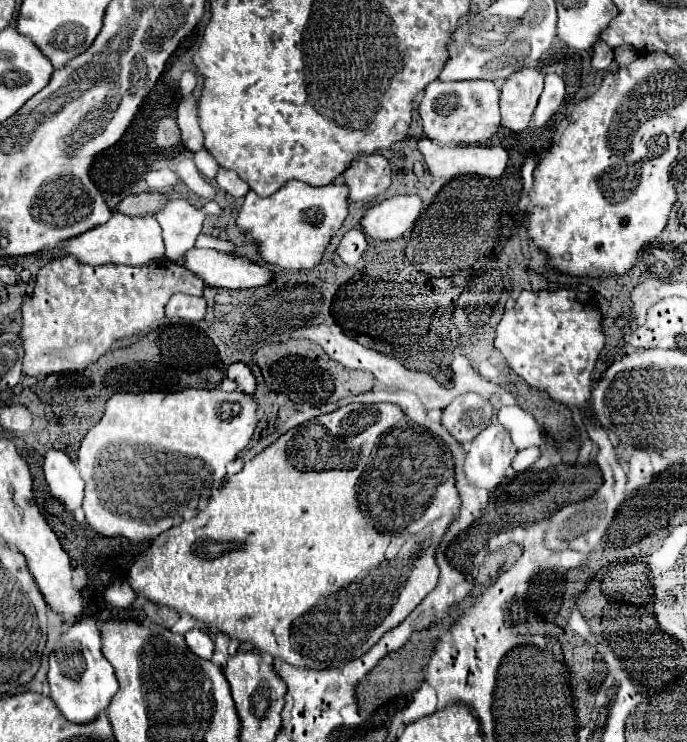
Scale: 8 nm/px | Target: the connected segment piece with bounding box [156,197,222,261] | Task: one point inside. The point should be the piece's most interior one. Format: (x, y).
(181, 223)

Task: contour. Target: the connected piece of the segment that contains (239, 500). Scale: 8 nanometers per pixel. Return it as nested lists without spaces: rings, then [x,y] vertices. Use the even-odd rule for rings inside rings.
[[[352,403],[328,415],[310,419],[302,427],[290,429],[278,441],[274,441],[270,447],[258,453],[252,461],[248,461],[244,469],[232,475],[228,483],[220,489],[220,493],[210,499],[204,511],[200,511],[190,521],[182,521],[180,525],[168,529],[162,537],[154,539],[150,549],[142,553],[130,567],[128,583],[138,595],[146,595],[152,603],[172,607],[178,613],[188,613],[206,627],[216,627],[228,633],[230,637],[240,639],[242,643],[252,643],[260,653],[270,653],[272,657],[282,659],[294,667],[340,667],[344,665],[344,661],[348,663],[364,655],[374,643],[378,643],[378,639],[386,631],[390,631],[394,625],[400,625],[420,605],[420,601],[438,585],[440,571],[434,559],[440,543],[438,535],[446,535],[446,529],[460,513],[460,505],[462,501],[456,489],[454,457],[440,437],[434,437],[428,429],[410,421],[404,415],[404,411],[394,403]],[[390,545],[398,545],[394,557],[388,557]]]

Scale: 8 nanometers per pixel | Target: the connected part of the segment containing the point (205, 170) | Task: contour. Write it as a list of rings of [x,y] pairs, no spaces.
[[[203,148],[194,154],[194,162],[202,175],[211,181],[215,180],[219,165],[206,149]]]

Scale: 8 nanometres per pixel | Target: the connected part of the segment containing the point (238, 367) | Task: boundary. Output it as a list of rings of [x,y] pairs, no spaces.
[[[234,363],[228,367],[226,371],[228,379],[236,381],[238,383],[238,389],[242,389],[246,395],[252,395],[254,389],[256,389],[256,379],[254,379],[254,373],[252,369],[246,365],[246,363]]]

